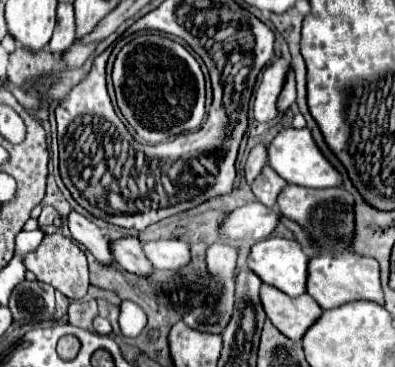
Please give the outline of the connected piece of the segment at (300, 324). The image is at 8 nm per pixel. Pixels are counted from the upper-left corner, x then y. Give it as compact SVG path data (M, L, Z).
M272 285L260 287L260 301L272 325L292 341L300 341L304 331L322 315L320 305L306 293L300 297L286 297Z

